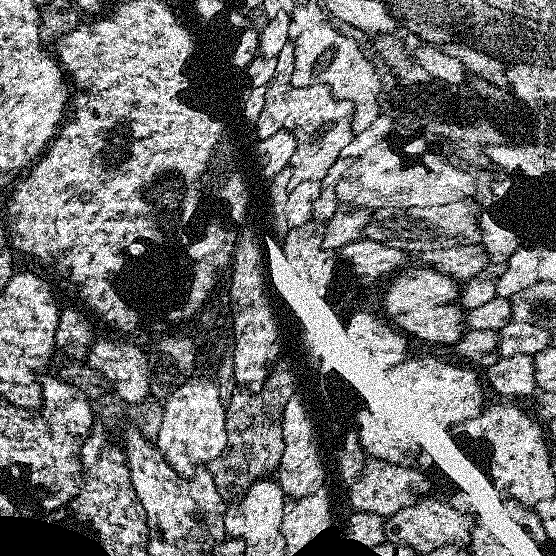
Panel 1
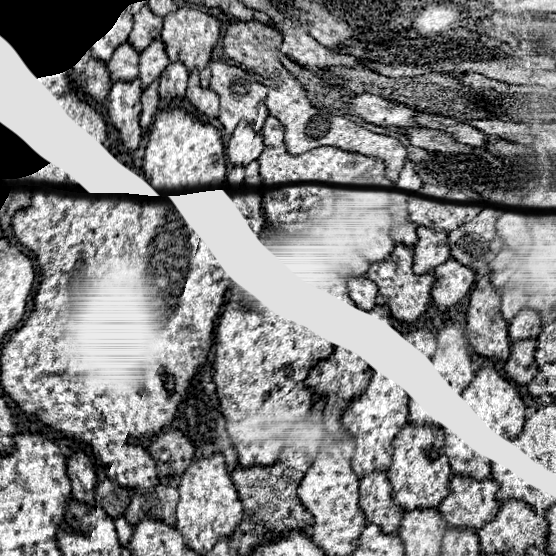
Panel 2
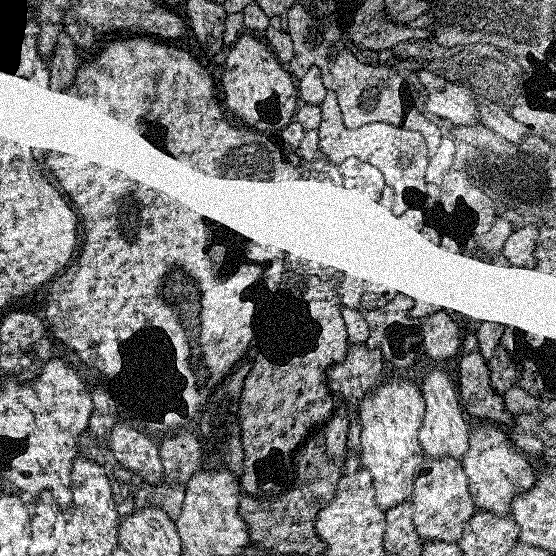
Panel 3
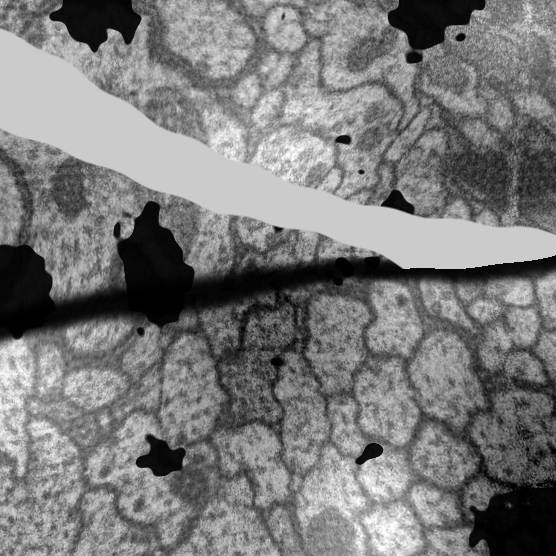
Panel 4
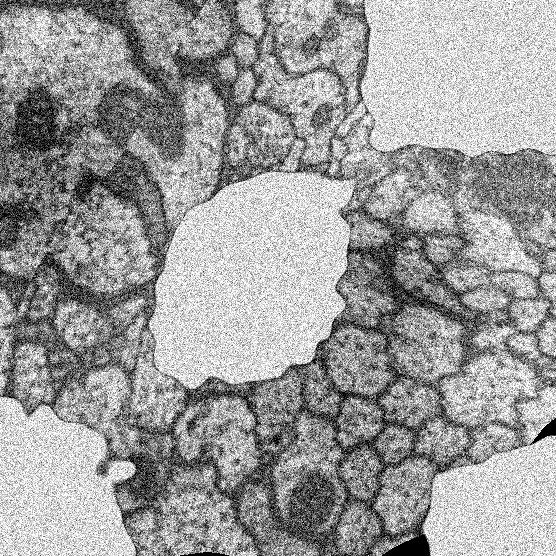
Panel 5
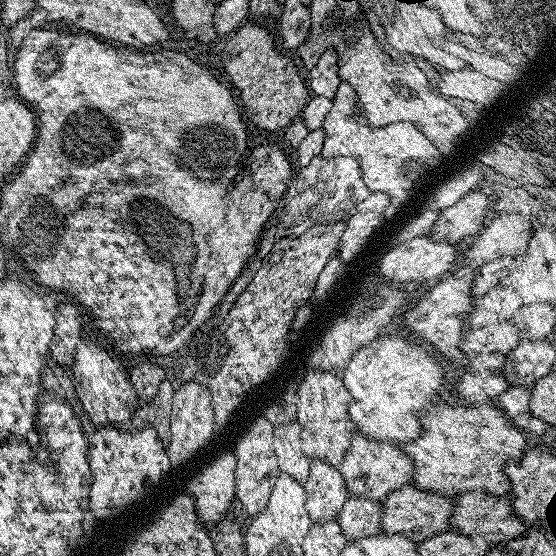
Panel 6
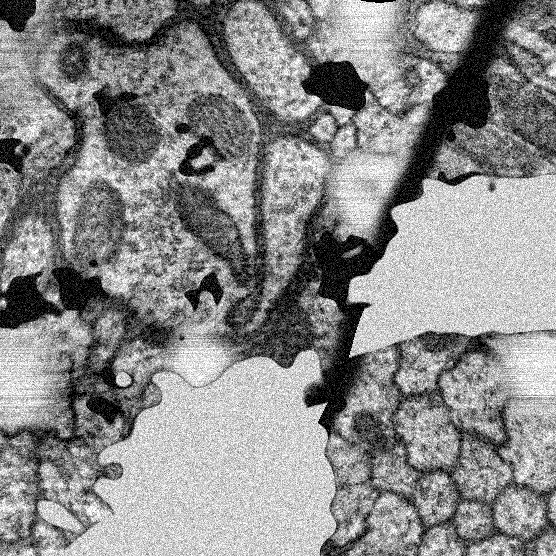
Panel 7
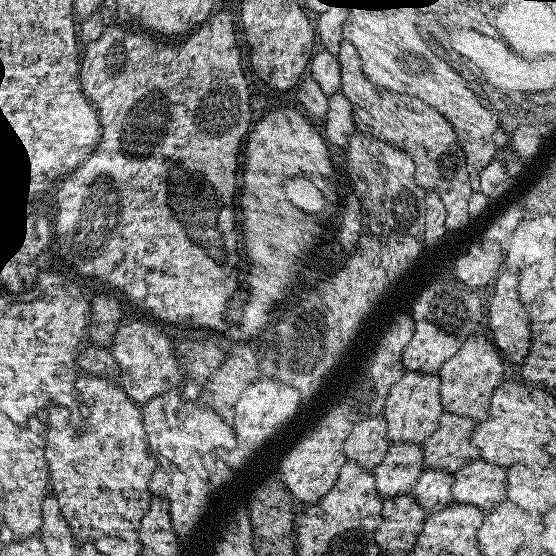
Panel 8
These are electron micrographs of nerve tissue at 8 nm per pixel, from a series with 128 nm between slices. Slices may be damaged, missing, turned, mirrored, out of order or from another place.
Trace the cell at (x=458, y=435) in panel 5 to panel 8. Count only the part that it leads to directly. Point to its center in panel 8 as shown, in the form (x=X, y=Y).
(x=478, y=482)

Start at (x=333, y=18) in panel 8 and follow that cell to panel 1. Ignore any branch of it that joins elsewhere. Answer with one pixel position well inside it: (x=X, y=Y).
(x=272, y=41)

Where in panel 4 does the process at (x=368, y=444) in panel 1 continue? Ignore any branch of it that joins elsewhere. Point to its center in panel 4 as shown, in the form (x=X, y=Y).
(x=446, y=380)

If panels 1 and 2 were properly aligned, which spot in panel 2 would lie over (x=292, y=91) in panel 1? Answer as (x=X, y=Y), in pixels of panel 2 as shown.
(x=290, y=167)

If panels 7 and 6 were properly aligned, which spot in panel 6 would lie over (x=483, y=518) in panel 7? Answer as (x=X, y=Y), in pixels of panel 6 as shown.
(x=368, y=504)

